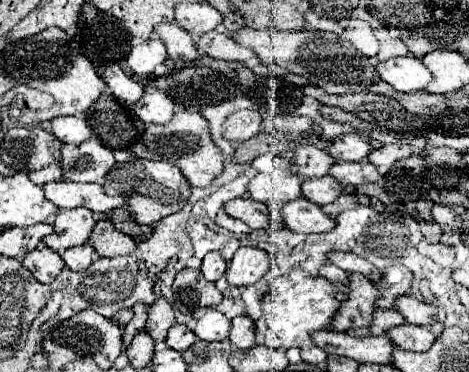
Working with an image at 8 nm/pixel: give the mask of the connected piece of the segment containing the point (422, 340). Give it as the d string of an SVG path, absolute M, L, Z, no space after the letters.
M399 325L389 329L389 339L405 351L427 351L431 349L435 335L427 327L415 327L415 325Z

